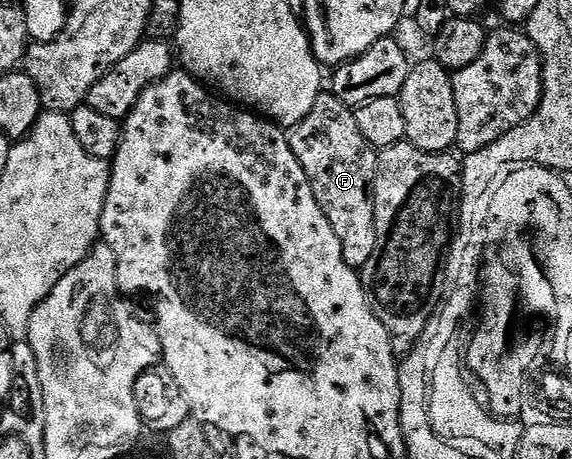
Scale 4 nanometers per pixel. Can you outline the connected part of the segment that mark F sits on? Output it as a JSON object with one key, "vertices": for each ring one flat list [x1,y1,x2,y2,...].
{"vertices":[[323,92,318,95,316,104,312,104,312,112,308,112,302,123,289,131,288,137,296,160,300,160,312,184,316,200,340,240,344,260,355,268,371,265,378,252,374,185,379,151,371,142,364,140,364,132,360,132,354,110,345,106,333,92]]}

